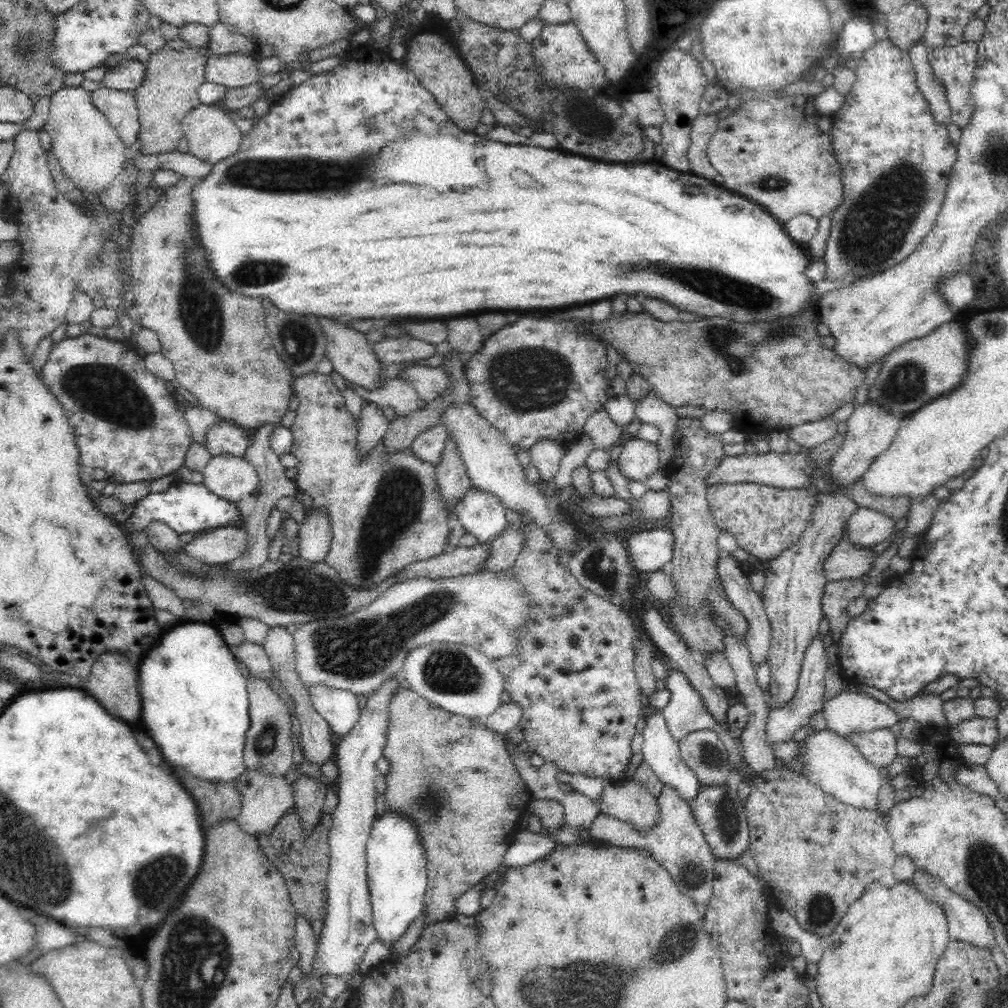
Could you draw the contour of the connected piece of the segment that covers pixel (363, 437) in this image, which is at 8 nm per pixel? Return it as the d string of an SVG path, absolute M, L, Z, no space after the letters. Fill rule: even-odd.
M363 400L362 410L357 420L358 453L360 457L368 455L386 436L391 421L382 412L382 407L374 402Z

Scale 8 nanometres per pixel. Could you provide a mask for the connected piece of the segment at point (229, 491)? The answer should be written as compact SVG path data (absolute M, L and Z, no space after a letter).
M218 456L208 462L202 472L204 485L216 497L231 503L239 502L243 496L254 497L260 492L257 470L245 458Z

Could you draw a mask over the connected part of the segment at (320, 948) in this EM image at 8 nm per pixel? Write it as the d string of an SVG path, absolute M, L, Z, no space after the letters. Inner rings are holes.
M396 676L384 679L361 710L356 726L342 739L337 741L334 754L338 769L338 778L334 788L338 803L332 812L332 828L329 838L329 873L327 880L328 914L322 928L322 942L317 945L314 961L314 974L309 981L302 979L293 990L296 1002L300 1005L308 996L321 996L320 976L334 974L348 977L359 966L366 950L378 940L374 927L374 914L367 881L367 840L376 814L376 796L374 780L380 775L375 765L387 743L390 702L400 690Z

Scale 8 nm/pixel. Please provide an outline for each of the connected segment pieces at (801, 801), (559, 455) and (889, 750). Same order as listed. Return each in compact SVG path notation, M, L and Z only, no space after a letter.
M772 769L751 778L745 813L750 827L749 850L757 868L770 885L772 897L796 920L800 928L825 939L836 930L848 908L864 894L870 883L892 888L897 881L893 866L897 857L884 819L876 810L840 803L812 781L786 769Z
M542 438L530 448L530 451L531 465L538 469L540 479L552 481L558 474L566 447L548 438Z
M890 729L852 735L850 742L862 753L862 756L877 767L887 767L896 758L896 737Z

